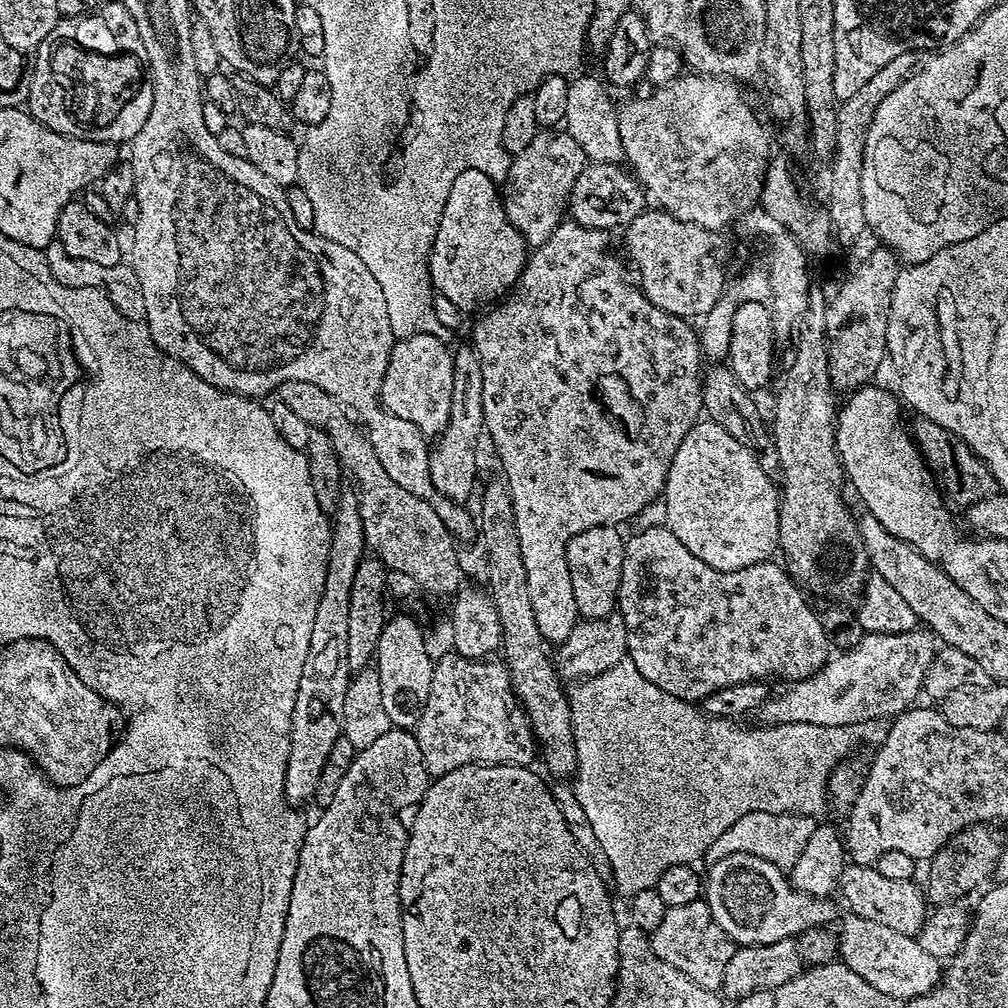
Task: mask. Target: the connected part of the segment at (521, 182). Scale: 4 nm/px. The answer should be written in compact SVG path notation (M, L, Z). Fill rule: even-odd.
M537 131L526 150L515 153L508 165L508 178L502 184L502 199L506 218L520 232L529 249L542 246L550 234L565 219L570 190L582 174L586 159L577 144L551 131Z

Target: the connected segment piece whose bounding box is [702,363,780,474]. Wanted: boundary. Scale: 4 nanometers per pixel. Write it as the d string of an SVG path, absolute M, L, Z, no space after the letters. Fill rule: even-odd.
M713 363L711 366L705 367L702 379L704 381L702 386L703 411L706 413L707 419L722 426L731 437L736 438L738 442L746 446L764 472L779 473L778 450L775 442L772 441L772 433L766 423L766 416L764 420L759 406L752 401L755 400L753 393L743 388L734 378L732 369L723 363Z

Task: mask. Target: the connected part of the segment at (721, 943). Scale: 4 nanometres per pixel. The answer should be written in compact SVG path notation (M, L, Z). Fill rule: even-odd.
M703 898L689 902L686 906L674 906L666 910L666 918L658 926L658 930L650 933L652 949L662 962L674 966L690 982L702 986L706 990L719 993L722 989L722 977L726 974L726 965L737 950L737 945L732 939L714 922L710 914L708 904Z

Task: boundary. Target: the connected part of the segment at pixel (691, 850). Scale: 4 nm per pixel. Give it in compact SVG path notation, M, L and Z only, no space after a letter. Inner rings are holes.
M627 659L619 660L610 670L602 670L596 676L590 676L579 681L580 684L570 696L572 706L572 729L576 739L576 770L574 773L574 787L578 802L582 802L582 810L586 810L586 818L598 837L598 846L610 858L612 867L611 883L617 897L630 898L642 890L650 890L656 887L658 878L662 878L662 870L670 870L670 866L679 864L697 863L699 856L703 857L708 848L729 826L734 826L742 814L751 812L790 812L794 816L819 817L824 803L829 803L828 780L832 777L837 765L845 763L855 746L856 740L872 739L873 742L883 740L885 729L875 723L851 724L850 726L810 726L809 724L769 724L767 726L755 726L756 728L735 728L733 721L728 718L709 718L693 701L674 698L666 690L654 686L654 682L646 682L642 674L638 674L638 666L629 663ZM626 683L628 688L620 688L620 684Z

